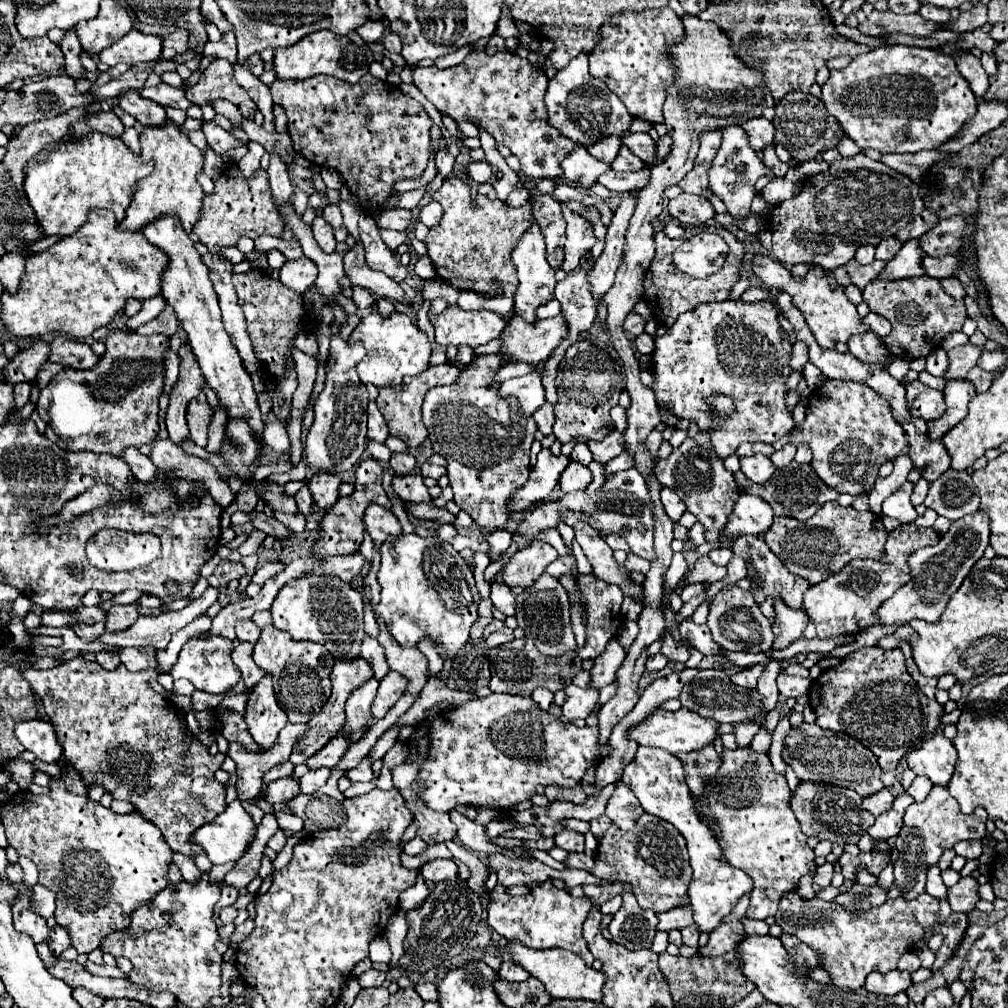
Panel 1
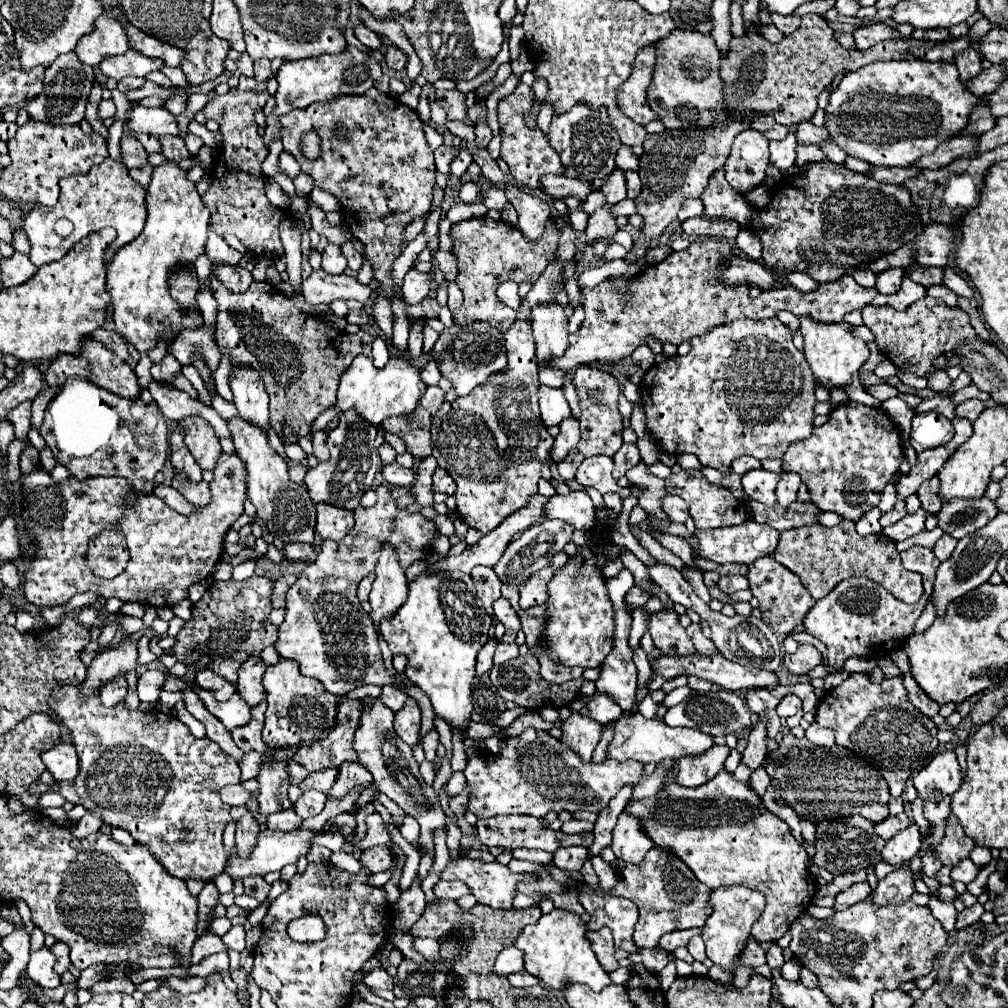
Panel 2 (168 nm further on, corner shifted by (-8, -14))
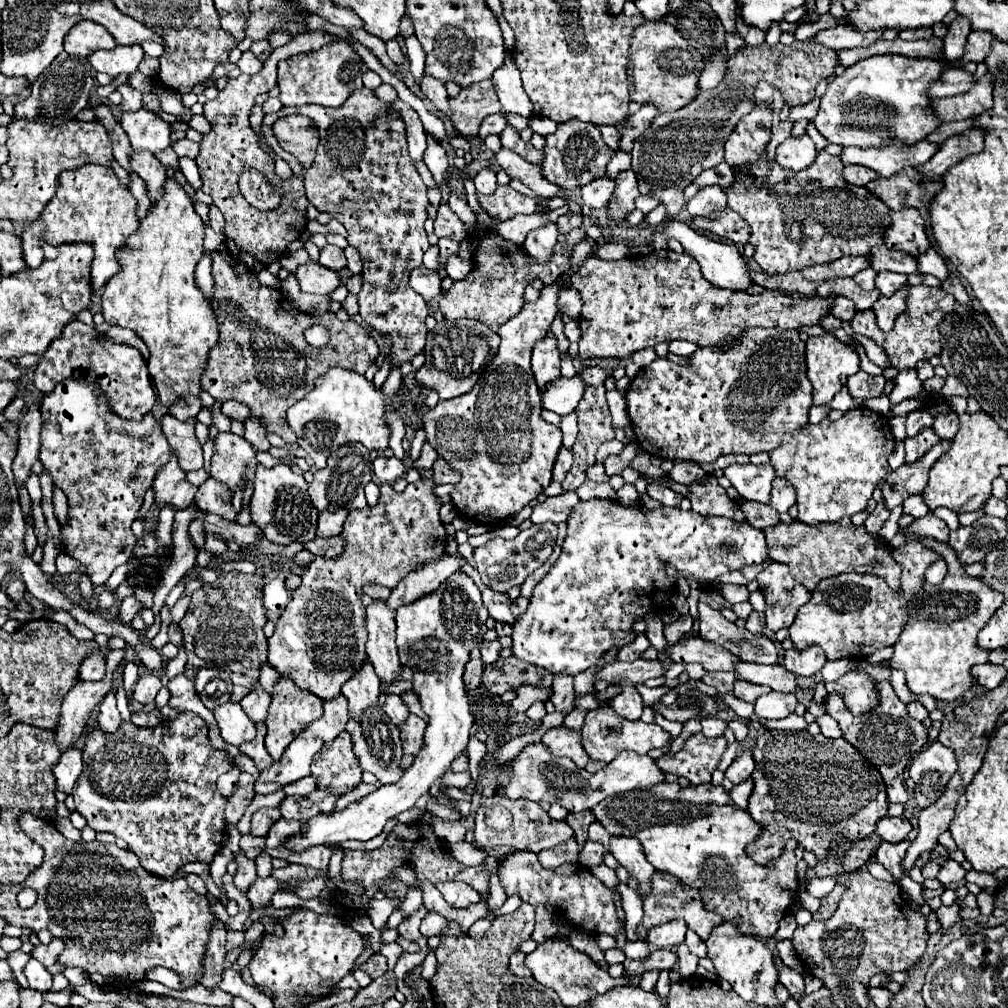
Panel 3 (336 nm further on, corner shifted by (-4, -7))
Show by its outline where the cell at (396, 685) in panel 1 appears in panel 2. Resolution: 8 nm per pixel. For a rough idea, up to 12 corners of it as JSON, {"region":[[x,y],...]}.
{"region":[[413,698],[395,712],[395,734],[419,744],[421,710]]}

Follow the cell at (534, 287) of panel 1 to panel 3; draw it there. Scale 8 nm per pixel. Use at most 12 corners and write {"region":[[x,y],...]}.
{"region":[[553,333],[531,357],[539,391],[561,375]]}

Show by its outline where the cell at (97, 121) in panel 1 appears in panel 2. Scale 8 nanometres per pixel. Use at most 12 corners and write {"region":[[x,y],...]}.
{"region":[[123,134],[121,156],[127,168],[147,164],[147,152],[133,136]]}

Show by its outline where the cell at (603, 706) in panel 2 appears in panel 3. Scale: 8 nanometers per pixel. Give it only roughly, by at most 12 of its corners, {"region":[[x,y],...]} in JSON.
{"region":[[573,709],[565,717],[563,727],[579,731],[583,725],[583,711]]}

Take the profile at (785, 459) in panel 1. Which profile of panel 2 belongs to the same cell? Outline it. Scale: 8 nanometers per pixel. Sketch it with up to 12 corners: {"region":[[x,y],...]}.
{"region":[[783,472],[777,484],[777,504],[787,508],[801,484],[799,474]]}

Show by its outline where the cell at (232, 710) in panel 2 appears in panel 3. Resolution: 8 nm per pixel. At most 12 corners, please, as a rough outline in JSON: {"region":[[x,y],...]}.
{"region":[[239,703],[213,709],[225,743],[239,745],[255,739]]}

